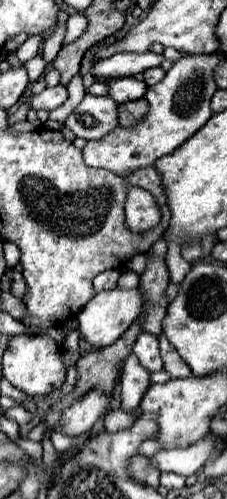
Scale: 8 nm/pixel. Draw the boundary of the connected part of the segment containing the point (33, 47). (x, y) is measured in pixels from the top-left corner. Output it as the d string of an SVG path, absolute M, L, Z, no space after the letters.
M36 34L36 36L30 36L18 50L16 50L16 56L20 62L28 62L32 60L34 56L38 56L38 46L42 44L42 40L46 40L50 34Z

